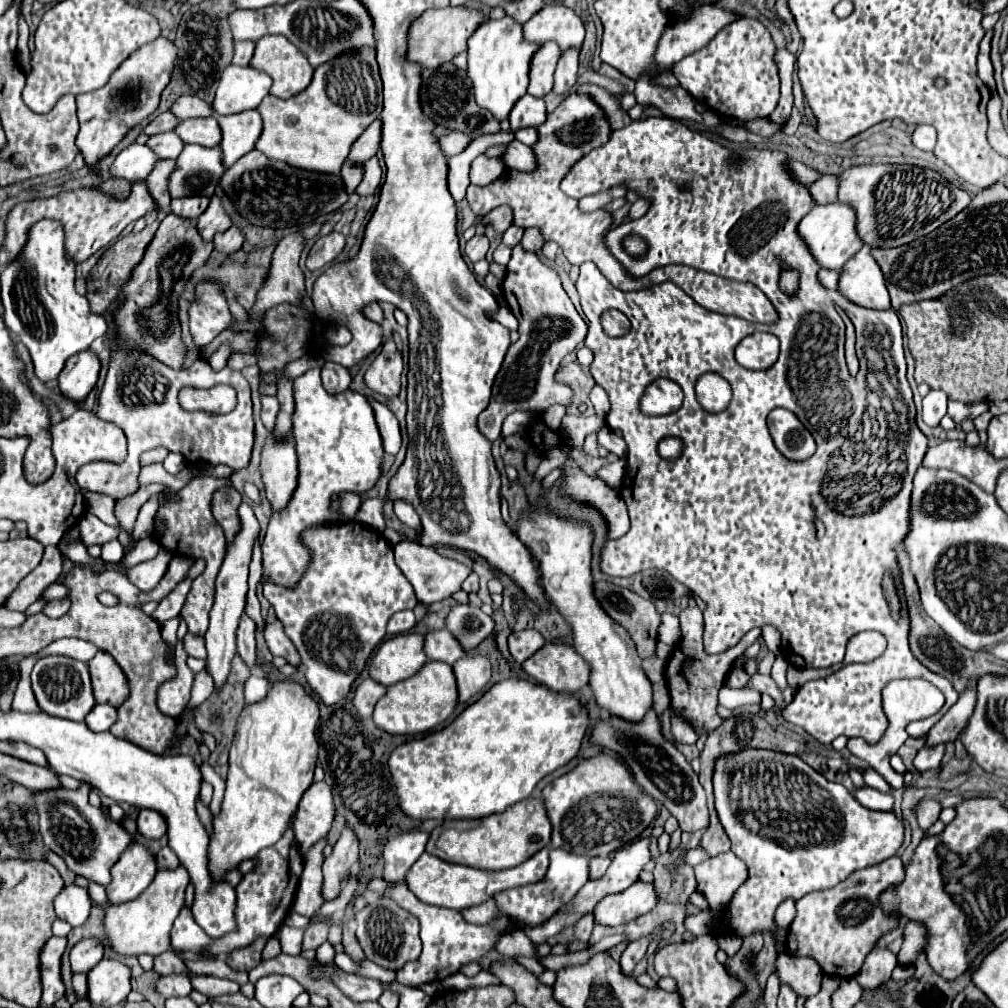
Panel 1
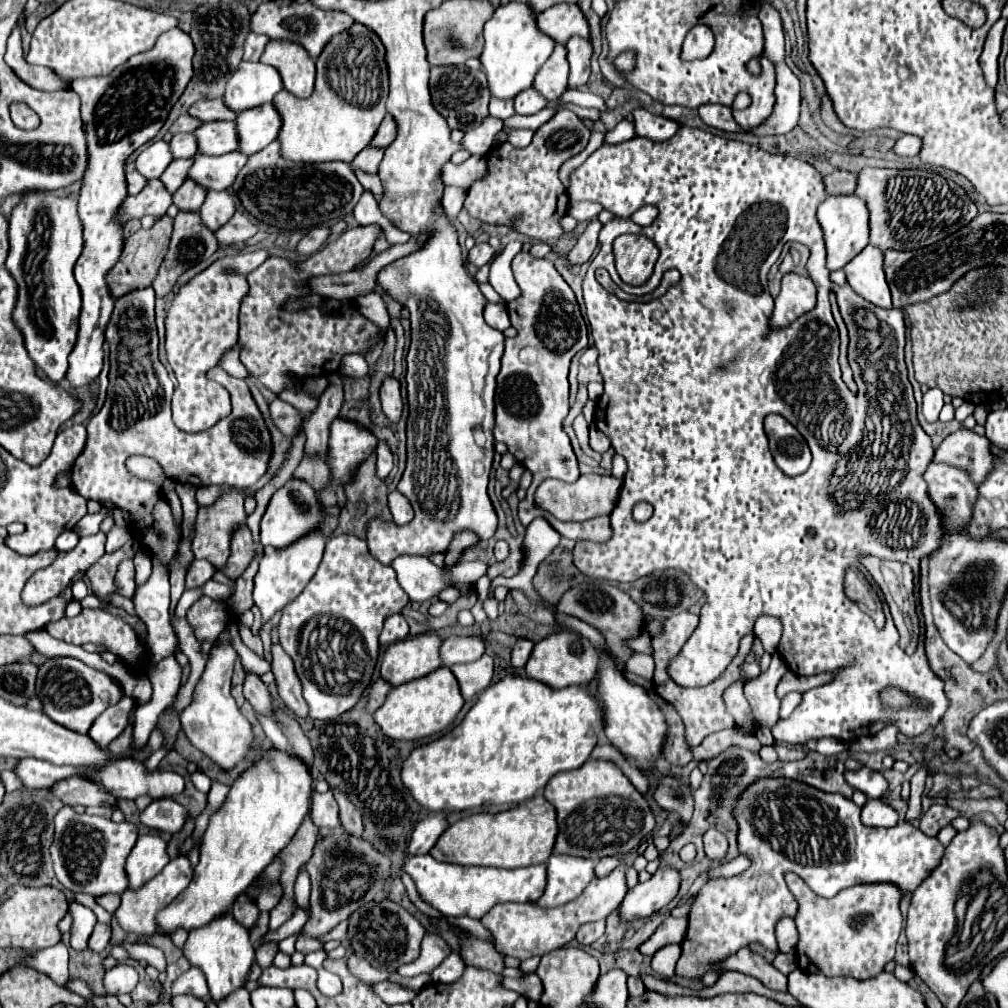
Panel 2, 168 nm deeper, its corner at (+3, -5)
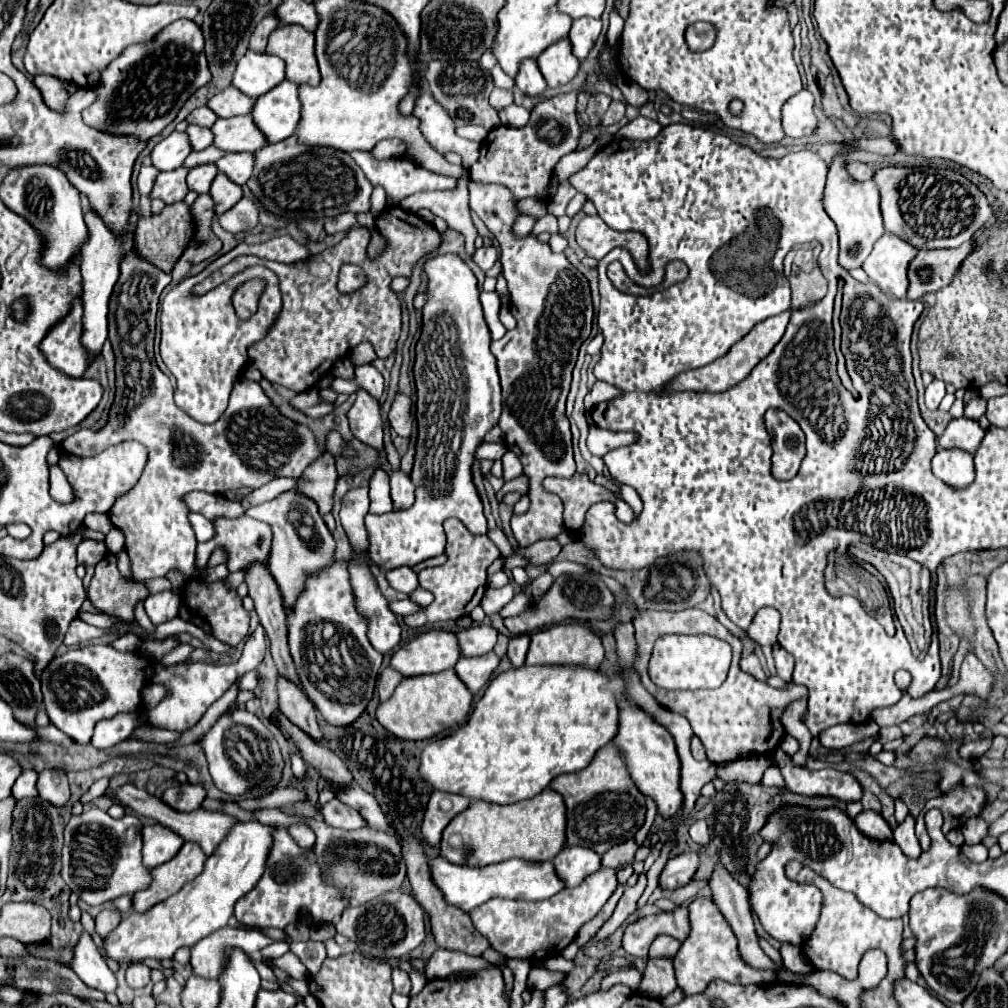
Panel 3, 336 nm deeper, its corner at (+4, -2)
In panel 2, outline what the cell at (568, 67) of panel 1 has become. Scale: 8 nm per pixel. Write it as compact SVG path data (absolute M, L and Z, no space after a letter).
M572 37L572 39L566 43L566 49L568 49L568 63L570 63L568 89L576 89L576 87L588 83L592 43L590 43L588 39Z

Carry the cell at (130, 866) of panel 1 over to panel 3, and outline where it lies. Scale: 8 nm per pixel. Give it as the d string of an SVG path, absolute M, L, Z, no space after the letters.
M149 824L143 828L143 862L147 868L155 868L171 860L181 846L183 840L161 824Z

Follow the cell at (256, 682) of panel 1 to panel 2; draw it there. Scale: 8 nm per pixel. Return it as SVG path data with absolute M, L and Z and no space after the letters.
M256 713L256 719L260 721L265 734L276 749L280 749L280 751L286 751L294 755L288 739L283 734L281 728L271 718L264 717Z

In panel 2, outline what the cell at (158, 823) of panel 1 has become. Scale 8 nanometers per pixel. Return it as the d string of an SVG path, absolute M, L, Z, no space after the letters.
M158 799L152 801L140 815L140 823L150 827L150 829L158 829L162 833L178 833L184 825L184 817L186 817L186 809L176 803L174 799Z

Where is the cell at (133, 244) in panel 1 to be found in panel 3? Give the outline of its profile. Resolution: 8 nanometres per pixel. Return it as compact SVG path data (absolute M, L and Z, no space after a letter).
M177 202L177 204L165 206L163 212L159 212L157 216L141 216L137 222L135 244L137 244L139 254L145 260L149 260L163 272L171 272L173 264L179 260L181 252L185 250L185 244L189 244L189 240L193 238L193 232L195 232L195 224L191 216L191 206L185 202Z

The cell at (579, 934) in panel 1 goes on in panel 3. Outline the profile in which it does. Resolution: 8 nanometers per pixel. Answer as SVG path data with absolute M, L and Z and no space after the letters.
M617 884L617 892L607 900L607 904L605 904L605 908L601 908L601 912L593 918L593 920L589 920L587 924L583 924L583 928L579 930L579 934L577 934L577 938L575 938L575 944L581 948L581 946L585 946L593 936L595 936L595 932L603 926L603 922L607 922L609 920L609 916L613 914L613 910L615 910L615 904L617 904L617 900L619 900L619 896L625 892L625 886L623 884Z

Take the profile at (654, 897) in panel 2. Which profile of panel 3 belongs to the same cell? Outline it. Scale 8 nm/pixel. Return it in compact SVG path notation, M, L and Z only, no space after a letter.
M685 852L685 854L673 856L665 864L665 870L659 878L659 886L669 888L669 890L685 886L687 882L693 880L697 868L699 868L699 856L697 854Z

